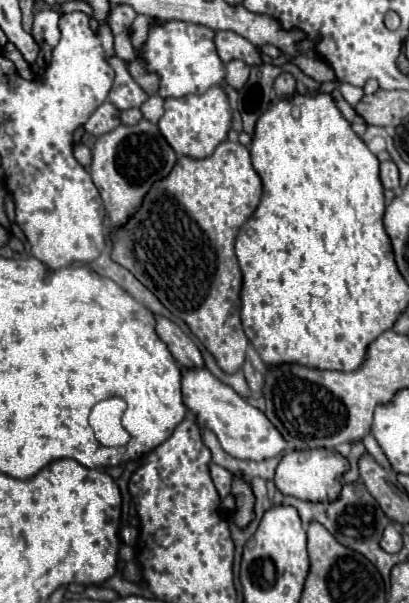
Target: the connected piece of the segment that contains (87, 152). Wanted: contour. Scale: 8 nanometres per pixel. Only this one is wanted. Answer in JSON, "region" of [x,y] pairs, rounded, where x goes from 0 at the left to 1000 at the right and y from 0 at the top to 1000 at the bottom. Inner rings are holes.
{"region":[[[196,239],[196,242],[186,242],[181,245],[181,259],[186,259],[186,265],[200,272],[200,275],[220,275],[220,269],[225,269],[225,249],[215,245],[215,242],[205,242],[205,239]]]}

